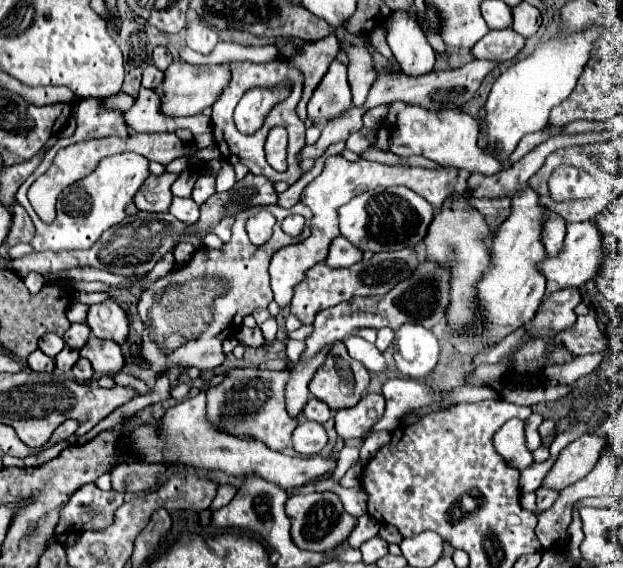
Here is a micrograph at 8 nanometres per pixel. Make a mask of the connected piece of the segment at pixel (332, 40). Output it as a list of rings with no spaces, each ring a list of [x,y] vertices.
[[[330,34],[322,40],[304,44],[302,54],[292,58],[292,62],[304,72],[304,98],[296,109],[302,121],[307,119],[306,106],[310,94],[316,90],[316,84],[320,84],[324,72],[328,72],[328,66],[332,64],[332,60],[336,60],[340,50],[342,50],[342,40],[336,34]]]

